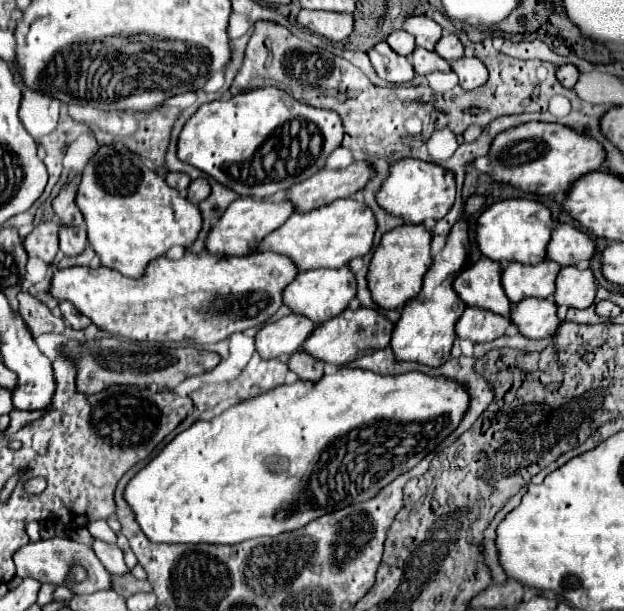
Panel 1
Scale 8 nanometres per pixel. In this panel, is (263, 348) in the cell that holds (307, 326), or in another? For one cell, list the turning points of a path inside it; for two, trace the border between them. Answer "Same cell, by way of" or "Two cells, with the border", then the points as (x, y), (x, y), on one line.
Same cell, by way of (264, 344)

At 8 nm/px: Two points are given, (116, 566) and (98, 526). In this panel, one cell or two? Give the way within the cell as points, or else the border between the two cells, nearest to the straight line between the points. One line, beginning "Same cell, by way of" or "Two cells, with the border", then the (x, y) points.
Two cells, with the border (95, 539), (103, 541), (103, 543), (112, 546), (115, 546), (116, 544)

